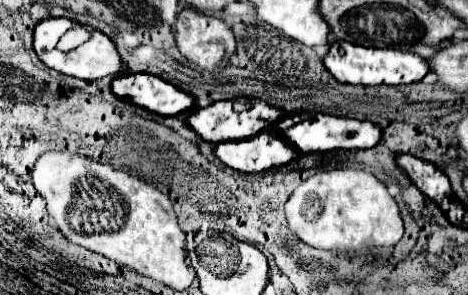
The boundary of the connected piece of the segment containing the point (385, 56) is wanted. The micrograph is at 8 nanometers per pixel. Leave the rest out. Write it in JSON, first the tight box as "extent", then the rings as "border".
{"extent":[325,41,431,85],"border":[[[335,41],[331,45],[329,55],[325,57],[325,67],[329,73],[341,81],[351,85],[403,85],[403,83],[417,83],[421,81],[431,69],[429,61],[417,53],[401,51],[401,49],[373,49],[363,45],[353,45],[347,41]]]}

